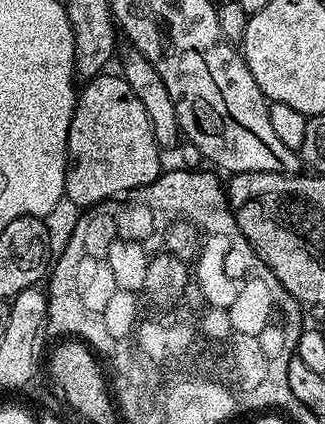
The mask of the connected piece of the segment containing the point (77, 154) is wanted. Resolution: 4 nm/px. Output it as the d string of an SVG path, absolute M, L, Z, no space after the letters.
M99 75L89 78L86 85L81 86L74 102L74 114L68 131L66 144L66 196L67 202L89 207L101 201L121 198L135 189L150 185L163 172L162 157L158 140L154 138L152 123L148 119L148 111L144 111L144 103L136 99L132 87L121 75L106 77Z

